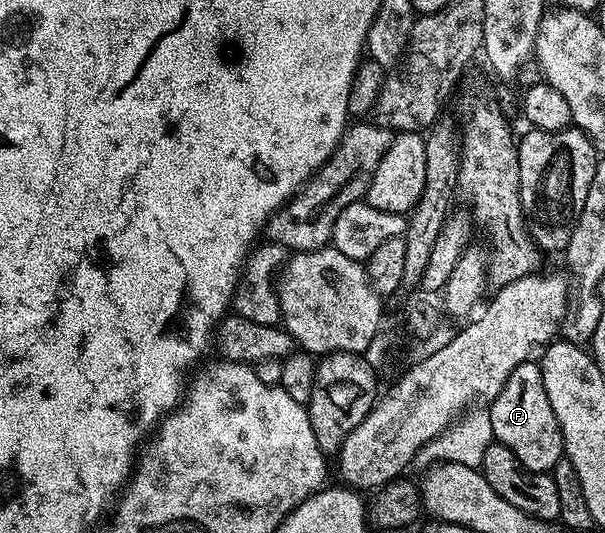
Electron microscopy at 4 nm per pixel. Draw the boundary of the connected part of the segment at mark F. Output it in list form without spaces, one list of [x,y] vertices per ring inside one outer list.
[[[540,362],[520,363],[515,373],[507,377],[507,385],[503,385],[501,392],[488,404],[487,414],[494,440],[511,449],[511,453],[515,453],[515,457],[519,457],[519,461],[527,469],[549,473],[562,459],[565,449],[563,437],[559,421],[555,417],[555,409],[551,409],[547,389],[543,389]]]

